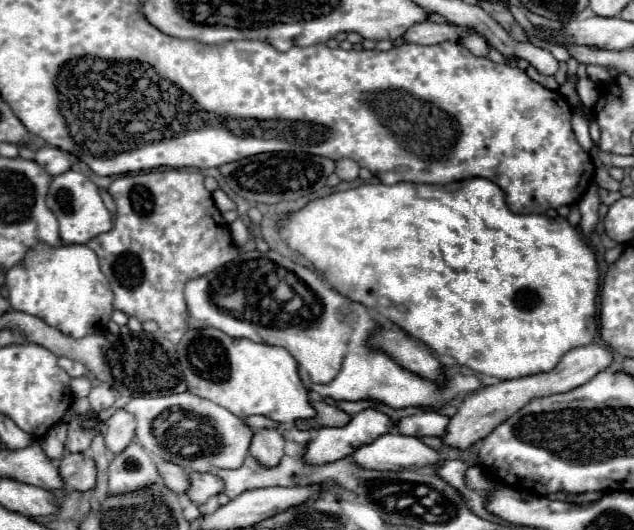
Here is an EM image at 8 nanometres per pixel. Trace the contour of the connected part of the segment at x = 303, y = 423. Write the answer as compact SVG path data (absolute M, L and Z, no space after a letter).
M311 401L311 407L317 411L313 419L299 419L297 429L319 429L319 427L343 427L349 423L349 415L333 405L323 401Z

